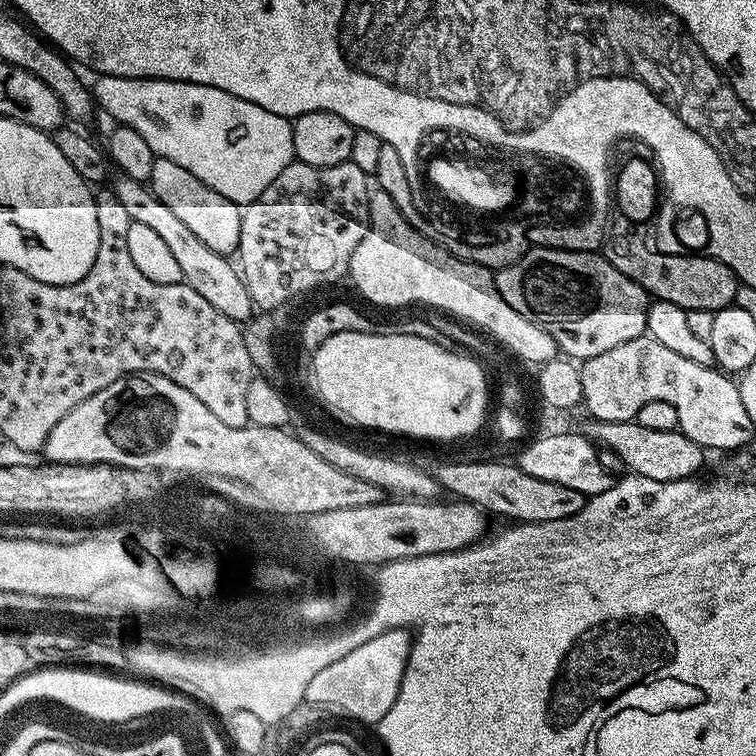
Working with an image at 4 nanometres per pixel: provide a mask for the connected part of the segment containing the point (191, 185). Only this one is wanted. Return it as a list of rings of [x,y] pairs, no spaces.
[[[159,158],[154,162],[150,187],[158,202],[169,208],[196,237],[210,246],[210,250],[231,257],[239,249],[242,234],[241,205],[230,202],[230,198],[222,198],[218,190],[210,190],[206,182],[194,178],[194,174],[178,166],[178,162]]]

